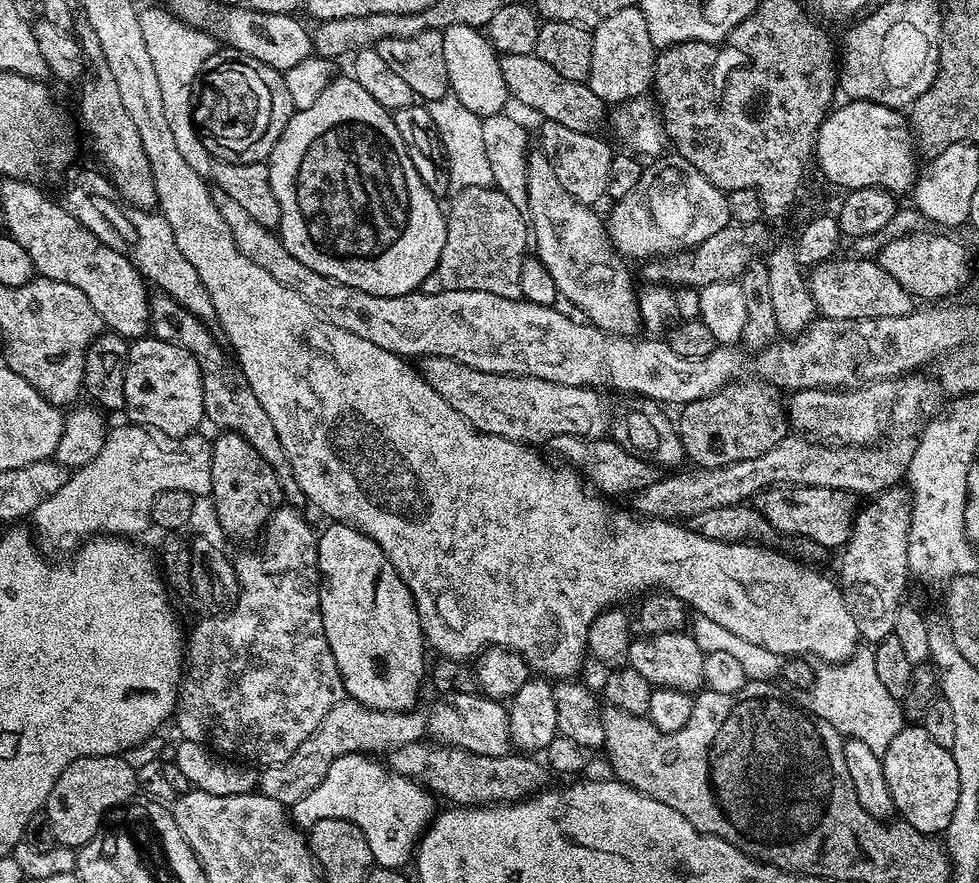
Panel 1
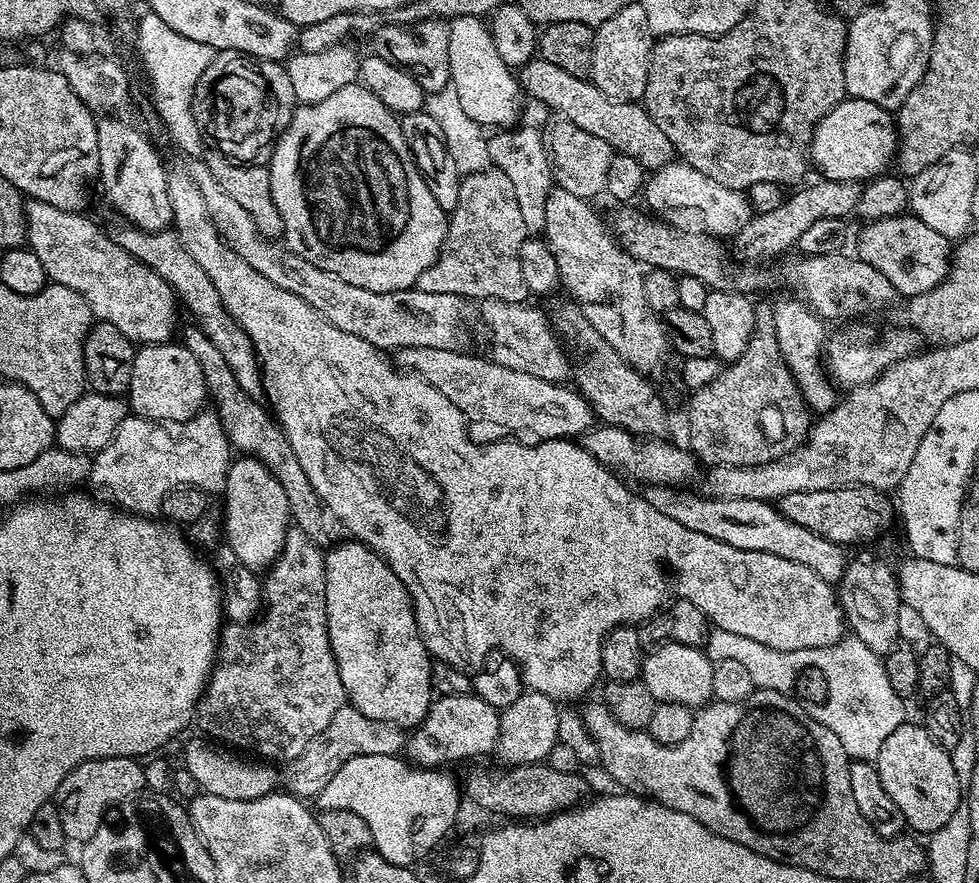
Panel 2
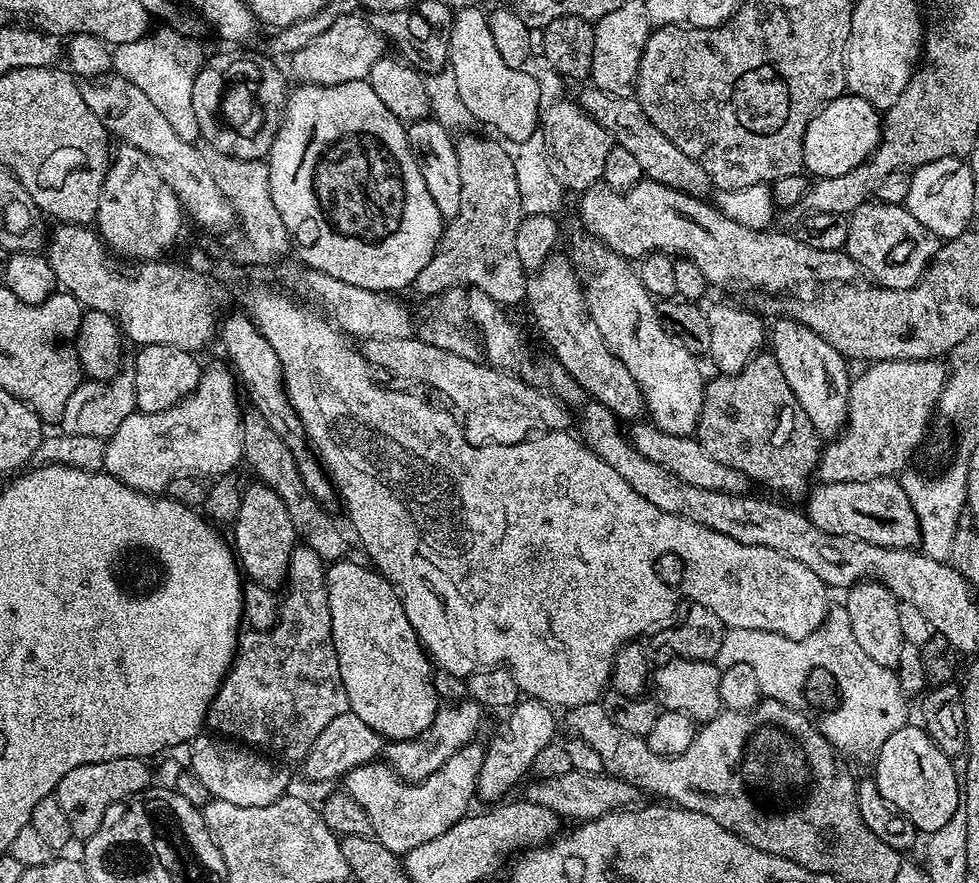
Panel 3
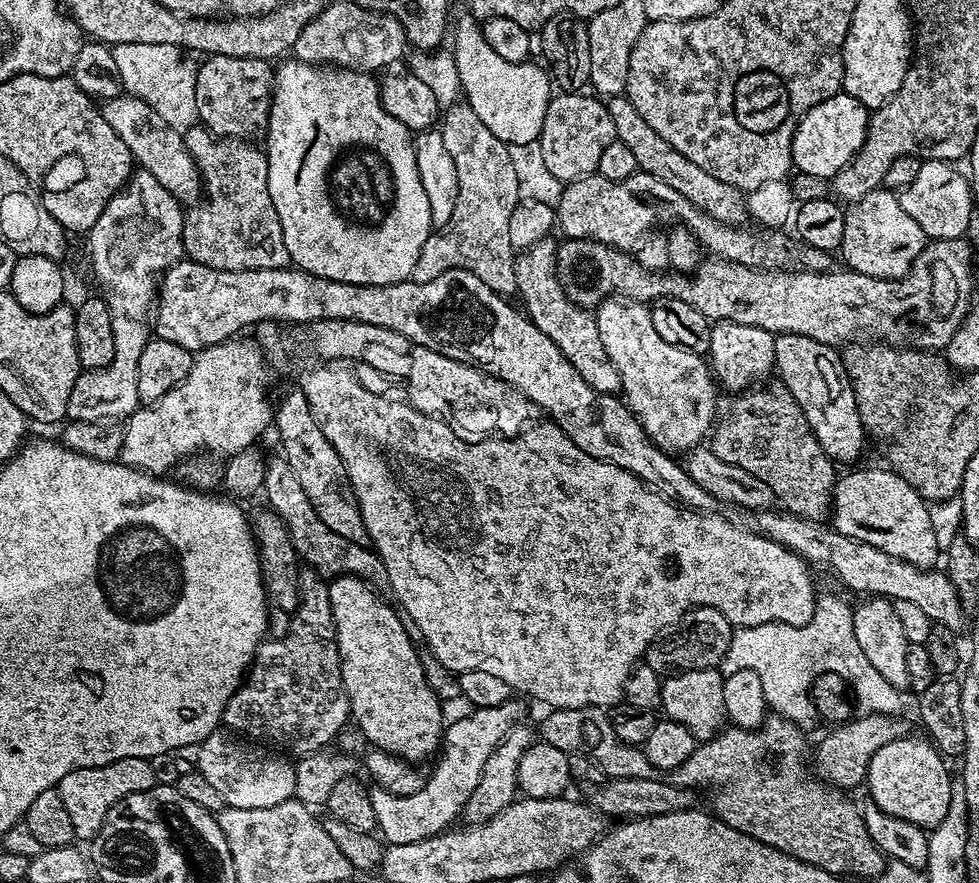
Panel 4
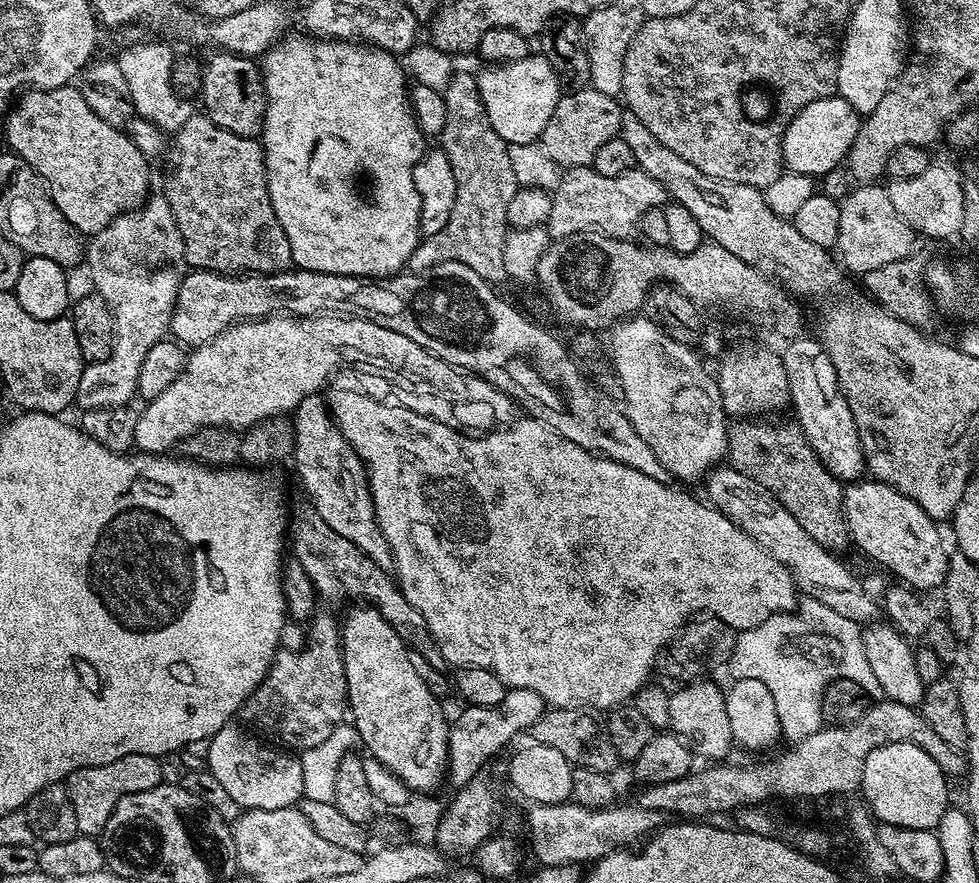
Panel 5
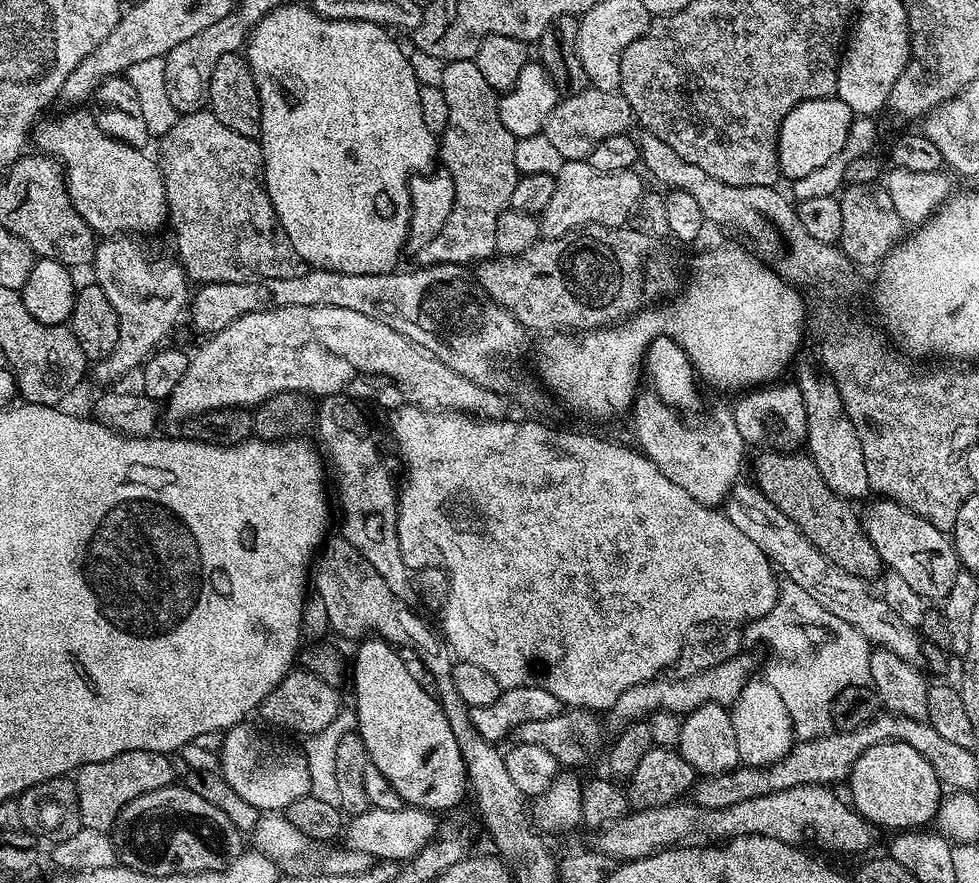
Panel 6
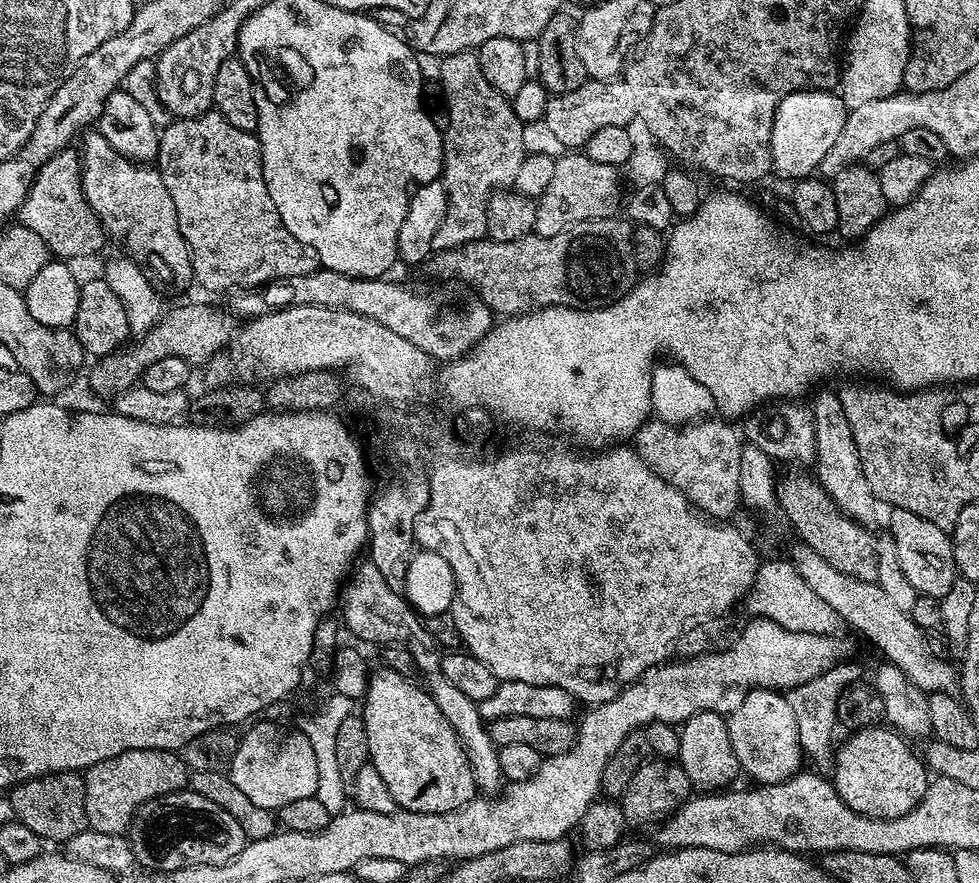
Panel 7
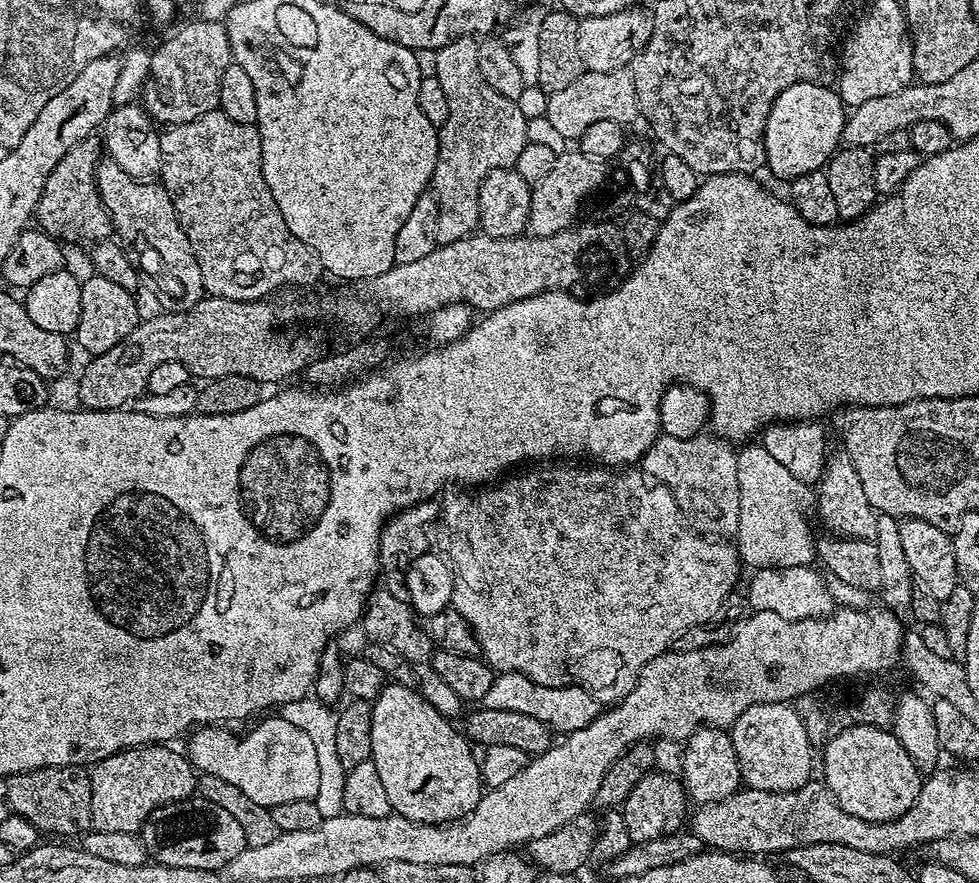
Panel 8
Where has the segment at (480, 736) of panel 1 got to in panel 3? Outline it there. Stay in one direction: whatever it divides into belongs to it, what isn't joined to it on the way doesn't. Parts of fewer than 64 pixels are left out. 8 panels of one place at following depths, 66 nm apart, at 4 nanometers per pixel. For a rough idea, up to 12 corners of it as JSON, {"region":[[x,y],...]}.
{"region":[[480,705],[441,706],[413,740],[385,743],[405,782],[430,778],[477,739]]}

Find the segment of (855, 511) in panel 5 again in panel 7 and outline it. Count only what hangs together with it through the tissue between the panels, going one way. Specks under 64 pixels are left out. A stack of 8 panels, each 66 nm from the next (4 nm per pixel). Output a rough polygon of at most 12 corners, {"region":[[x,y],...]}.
{"region":[[897,508],[892,547],[906,582],[944,596],[958,579],[951,535]]}

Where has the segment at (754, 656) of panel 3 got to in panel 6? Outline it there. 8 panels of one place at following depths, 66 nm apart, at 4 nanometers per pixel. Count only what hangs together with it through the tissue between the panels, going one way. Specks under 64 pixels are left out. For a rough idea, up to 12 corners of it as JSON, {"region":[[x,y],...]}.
{"region":[[787,578],[752,636],[797,741],[844,688],[871,685],[868,640]]}

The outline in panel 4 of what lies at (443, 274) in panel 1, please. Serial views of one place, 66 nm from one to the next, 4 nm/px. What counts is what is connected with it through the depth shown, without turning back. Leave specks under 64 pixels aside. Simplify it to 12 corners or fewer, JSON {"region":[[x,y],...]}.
{"region":[[464,100],[440,131],[457,171],[450,222],[410,279],[461,268],[516,292],[509,148]]}

